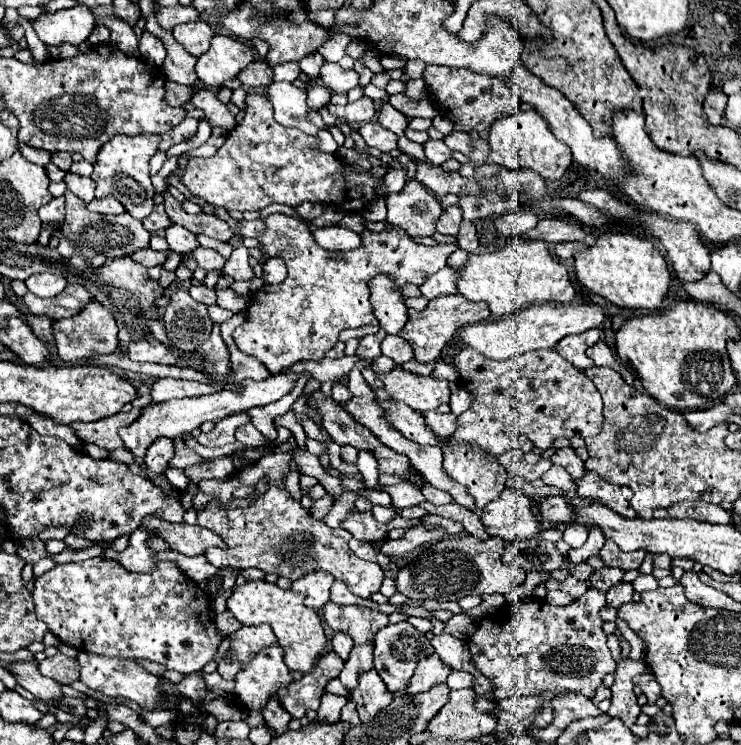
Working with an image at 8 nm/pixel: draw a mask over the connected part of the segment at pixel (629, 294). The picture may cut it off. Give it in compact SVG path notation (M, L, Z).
M628 232L602 234L594 246L574 256L574 268L582 286L626 310L658 312L670 286L670 272L662 254L650 240Z

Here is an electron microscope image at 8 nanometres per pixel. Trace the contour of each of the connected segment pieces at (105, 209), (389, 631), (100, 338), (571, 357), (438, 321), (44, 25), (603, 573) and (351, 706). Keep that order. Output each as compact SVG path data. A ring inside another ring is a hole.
M106 196L102 200L92 200L88 204L88 208L92 212L100 212L100 214L124 214L124 206L114 198L114 196Z
M408 622L388 624L388 626L380 628L374 638L374 668L382 676L388 690L398 692L400 688L408 686L408 680L412 678L416 664L420 660L424 660L426 656L430 656L432 652L434 652L434 648L432 648L430 640L424 638L424 634L420 634L412 624L408 624Z
M96 300L92 304L88 304L88 308L84 308L84 312L80 312L72 318L54 320L54 340L58 346L58 356L70 364L88 362L96 354L102 356L102 354L118 352L116 334L118 334L118 326L116 326L114 316Z
M588 330L582 334L574 334L574 336L566 336L556 344L556 352L560 356L564 356L570 364L574 364L580 370L592 368L592 360L586 356L586 348L596 344L600 340L600 332L598 330Z
M446 294L446 296L438 296L438 298L430 300L424 310L408 308L408 322L400 330L400 336L412 346L414 358L418 362L434 362L440 356L440 352L446 346L446 342L452 340L452 336L454 336L454 332L458 328L464 328L464 326L468 326L472 322L474 324L476 322L484 322L484 320L488 320L488 316L490 316L488 304L470 302L464 296L460 296L460 294L454 294L454 296Z
M74 6L68 10L58 10L54 14L42 14L40 18L34 20L34 30L36 30L38 38L44 44L52 44L52 46L60 46L64 42L78 46L84 40L88 40L88 36L94 32L94 28L96 28L96 18L88 6Z
M604 566L602 570L598 570L598 572L594 572L592 576L590 576L590 582L592 582L592 586L594 588L598 588L598 590L608 590L610 586L614 586L614 584L618 584L620 580L622 580L622 576L626 574L626 570L622 570L622 568L614 568L614 566Z
M348 702L346 708L342 710L342 722L352 722L354 726L360 724L360 718L358 718L358 712L356 712L356 702Z

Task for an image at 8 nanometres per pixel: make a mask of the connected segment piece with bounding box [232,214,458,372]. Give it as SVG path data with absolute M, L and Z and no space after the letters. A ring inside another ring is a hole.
M272 214L264 222L266 230L258 238L264 252L260 263L273 257L282 258L287 277L282 284L270 284L254 292L248 318L234 330L232 338L240 352L258 358L270 372L278 372L298 360L322 360L338 342L338 334L344 328L378 324L368 300L368 282L376 274L390 274L398 286L406 282L422 286L424 280L446 266L448 256L458 248L454 244L418 244L408 232L394 226L386 232L364 232L362 246L356 250L330 252L314 242L308 224L300 218Z

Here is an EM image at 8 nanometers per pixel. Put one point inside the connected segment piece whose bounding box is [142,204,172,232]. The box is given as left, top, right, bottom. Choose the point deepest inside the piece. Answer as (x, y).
(158, 219)

